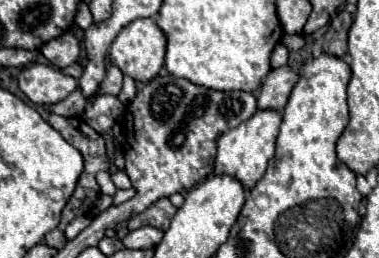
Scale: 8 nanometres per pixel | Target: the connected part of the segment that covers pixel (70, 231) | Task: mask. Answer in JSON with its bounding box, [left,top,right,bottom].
[65,217,91,241]

